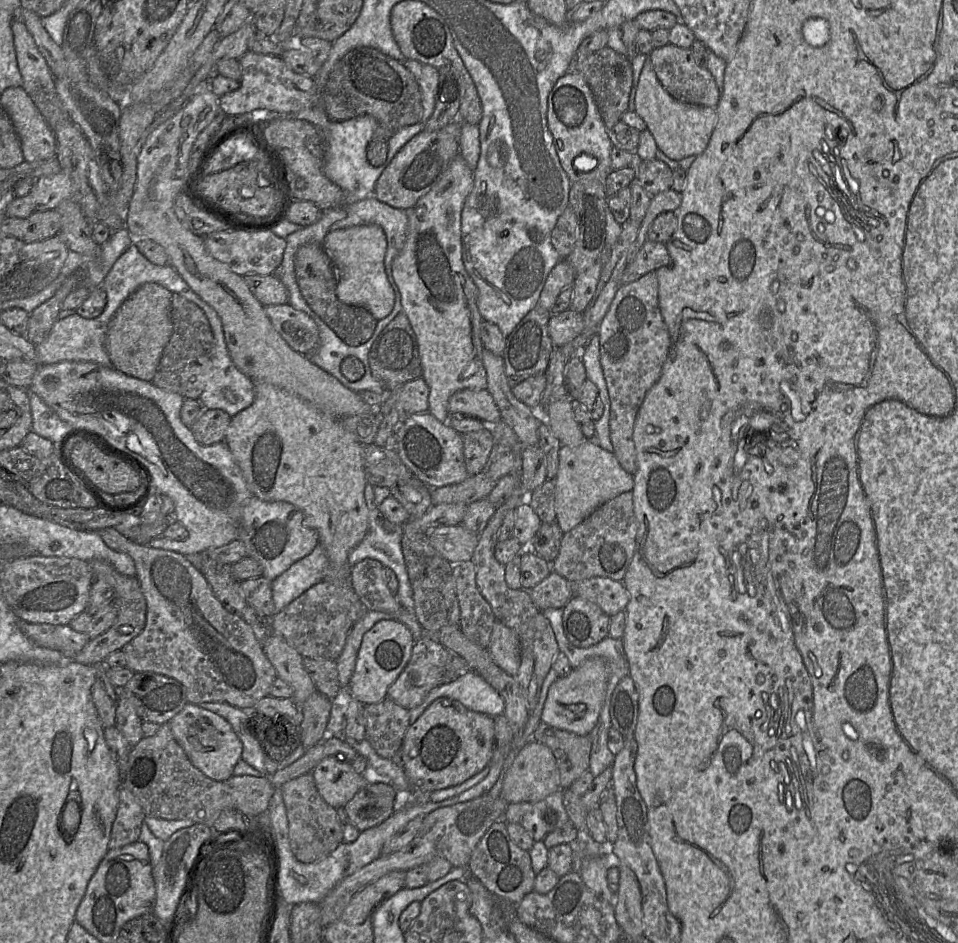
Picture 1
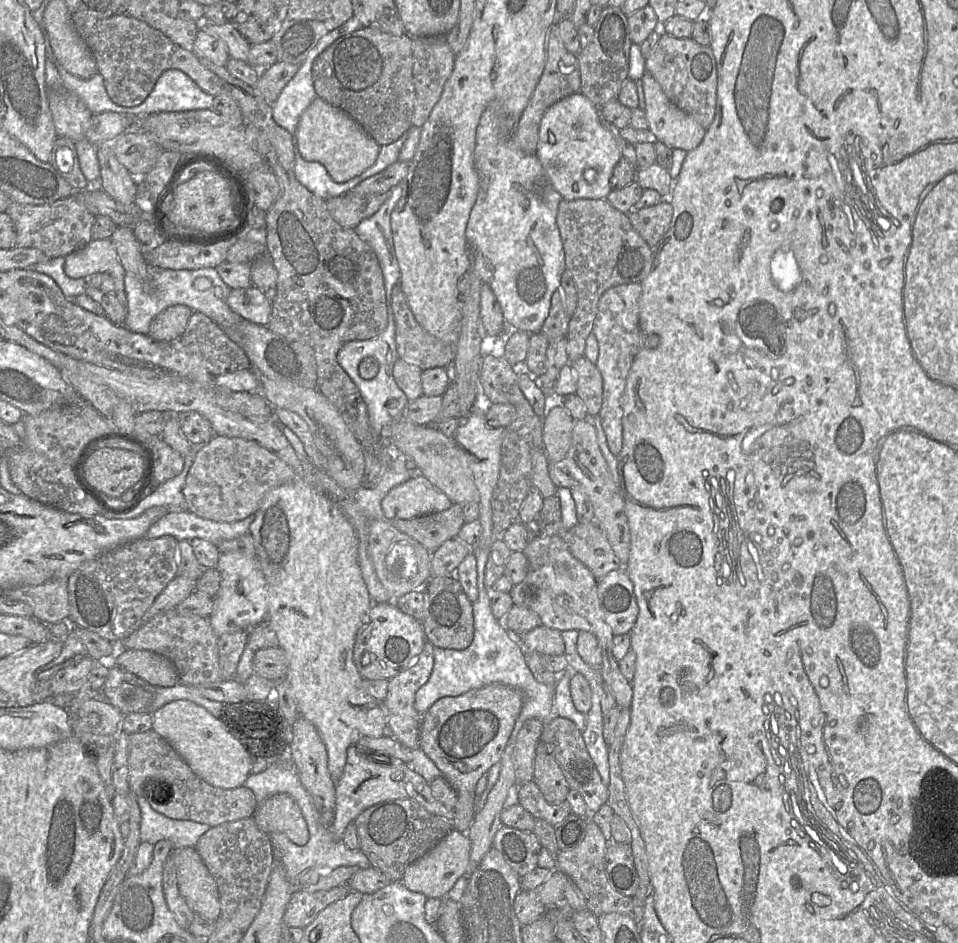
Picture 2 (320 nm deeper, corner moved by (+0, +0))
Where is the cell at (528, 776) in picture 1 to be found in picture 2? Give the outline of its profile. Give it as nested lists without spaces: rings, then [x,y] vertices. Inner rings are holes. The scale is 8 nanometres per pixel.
[[[355,745],[347,749],[347,761],[341,778],[336,782],[336,812],[331,830],[335,837],[343,839],[344,832],[350,823],[366,809],[388,800],[411,799],[422,805],[427,811],[453,822],[454,810],[448,809],[436,800],[429,783],[423,776],[415,772],[408,763],[400,759],[386,758],[385,762],[369,760]],[[402,773],[403,778],[396,782],[392,774]]]

